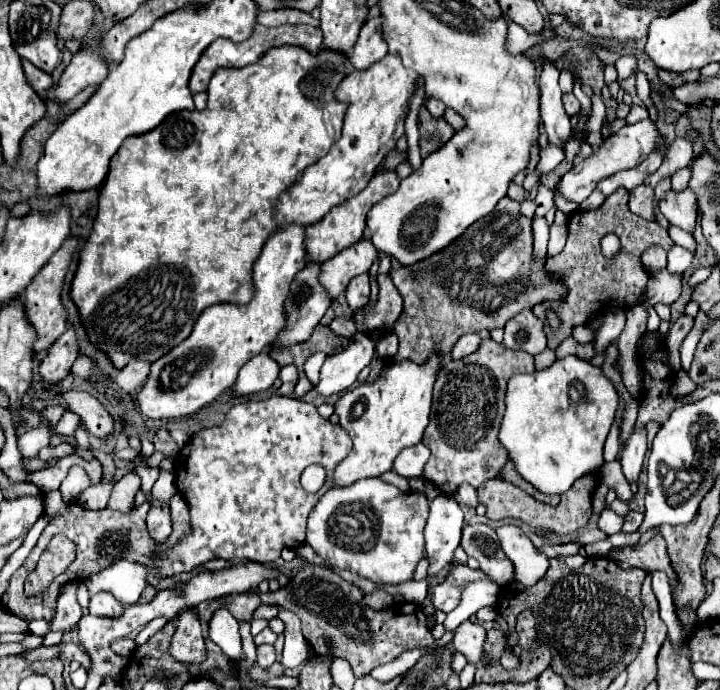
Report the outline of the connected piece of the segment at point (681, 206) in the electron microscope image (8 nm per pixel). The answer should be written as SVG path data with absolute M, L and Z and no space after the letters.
M691 188L683 190L683 192L671 190L659 202L659 210L669 220L669 224L679 226L679 228L683 228L687 232L695 232L699 214L697 214L697 198L695 198Z

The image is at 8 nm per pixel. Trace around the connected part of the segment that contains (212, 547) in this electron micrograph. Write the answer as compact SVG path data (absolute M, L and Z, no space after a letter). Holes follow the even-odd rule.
M273 394L267 400L233 406L221 426L197 432L177 454L175 484L189 506L193 532L181 538L173 550L159 552L159 562L153 566L161 576L171 576L201 566L211 558L275 562L283 548L297 548L305 542L307 516L315 508L317 500L333 486L335 466L351 452L351 448L351 438L341 426L333 426L329 420L319 416L313 404L299 398ZM309 464L323 464L327 470L325 486L315 494L305 492L299 482L301 472Z

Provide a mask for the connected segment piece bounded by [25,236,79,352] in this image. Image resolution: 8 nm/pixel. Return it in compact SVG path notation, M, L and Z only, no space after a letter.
M69 236L61 248L55 252L55 256L49 260L49 264L45 264L41 268L41 272L33 278L33 282L27 286L25 290L25 306L27 306L27 316L29 322L37 328L37 342L35 342L35 352L47 350L67 328L67 310L61 302L61 290L63 290L63 282L65 282L65 274L69 270L69 264L73 260L73 252L77 248L79 238L77 236Z

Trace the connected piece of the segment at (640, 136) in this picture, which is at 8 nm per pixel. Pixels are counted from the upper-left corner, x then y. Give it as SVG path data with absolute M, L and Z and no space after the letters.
M641 120L637 124L631 126L623 126L619 132L615 132L613 136L609 136L603 146L597 150L597 154L589 156L583 164L573 166L557 184L557 192L565 198L571 200L575 204L581 204L585 200L585 196L589 196L595 190L595 184L601 178L607 178L619 170L627 170L633 168L637 164L641 164L651 152L659 152L663 158L667 158L669 154L669 146L667 146L667 138L657 130L657 124L653 120Z

